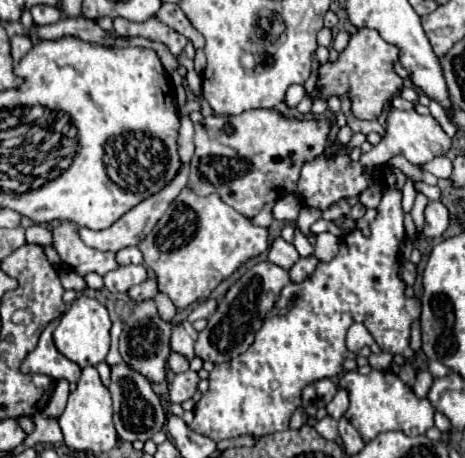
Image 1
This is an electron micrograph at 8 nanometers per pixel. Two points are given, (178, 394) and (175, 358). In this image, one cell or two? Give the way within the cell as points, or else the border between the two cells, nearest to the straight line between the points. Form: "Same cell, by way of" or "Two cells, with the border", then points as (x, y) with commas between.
Two cells, with the border (172, 374), (187, 372), (189, 369)

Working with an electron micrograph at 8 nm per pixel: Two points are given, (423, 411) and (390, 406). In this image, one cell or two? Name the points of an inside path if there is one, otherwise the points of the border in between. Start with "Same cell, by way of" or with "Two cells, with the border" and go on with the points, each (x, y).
Same cell, by way of (407, 411)

